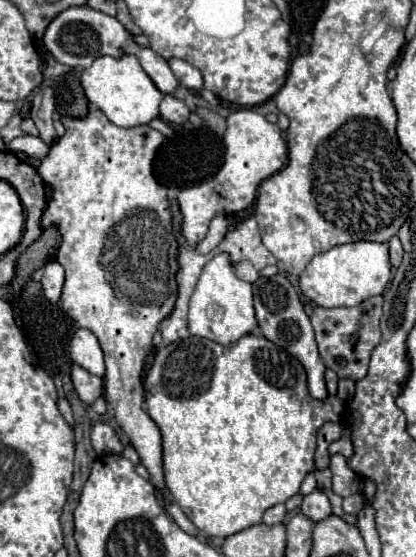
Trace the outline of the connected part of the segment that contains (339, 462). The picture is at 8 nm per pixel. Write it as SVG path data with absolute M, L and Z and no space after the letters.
M332 455L330 469L334 473L334 477L332 477L332 491L334 493L356 493L358 491L356 473L348 467L348 463L342 455Z

